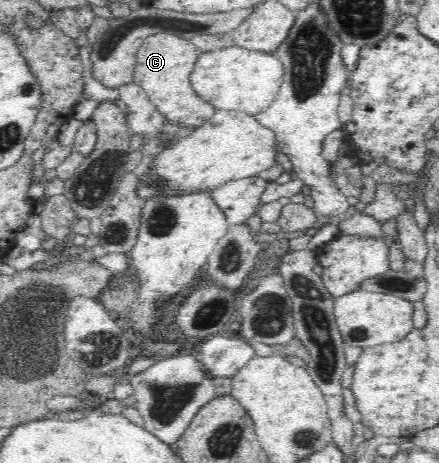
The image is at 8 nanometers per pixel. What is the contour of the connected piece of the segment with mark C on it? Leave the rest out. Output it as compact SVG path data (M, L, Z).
M165 31L147 35L134 53L132 81L146 91L149 99L167 116L169 122L183 127L200 126L213 115L213 107L209 107L209 103L203 103L203 99L197 99L198 95L189 85L193 59L197 59L197 53L197 47L191 44L191 40Z

